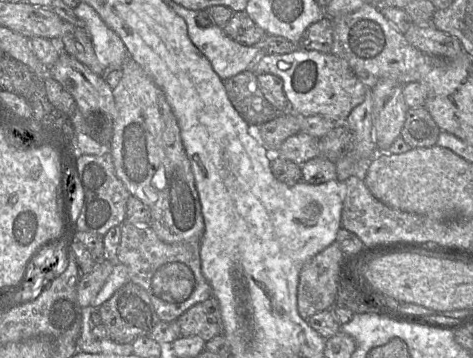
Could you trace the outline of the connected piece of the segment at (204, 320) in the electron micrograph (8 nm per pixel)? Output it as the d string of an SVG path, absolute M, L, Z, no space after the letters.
M214 296L193 305L176 322L181 337L199 336L207 342L223 334L221 308Z

